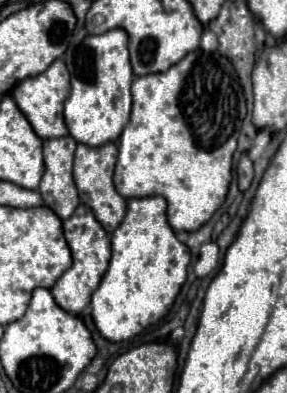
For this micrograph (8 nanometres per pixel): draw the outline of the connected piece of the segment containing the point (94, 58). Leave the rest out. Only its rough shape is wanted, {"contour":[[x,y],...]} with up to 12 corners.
{"contour":[[121,28],[65,52],[75,142],[117,142],[133,70]]}

